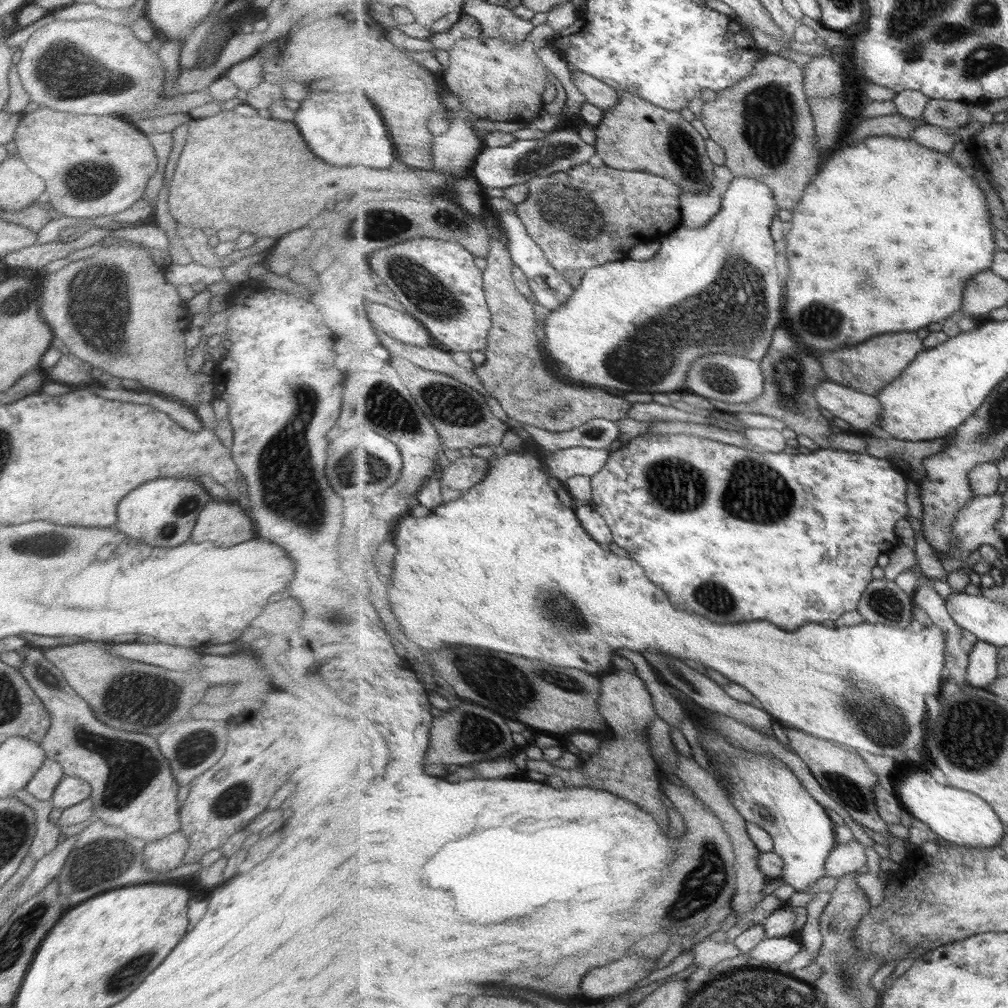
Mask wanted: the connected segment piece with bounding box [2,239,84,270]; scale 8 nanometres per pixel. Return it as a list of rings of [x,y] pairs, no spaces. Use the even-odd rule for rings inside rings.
[[[61,239],[49,241],[44,244],[36,244],[10,252],[2,259],[4,264],[12,266],[12,268],[30,268],[30,270],[39,270],[46,264],[66,258],[72,252],[76,252],[78,248],[82,248],[82,240],[78,242],[63,243]]]

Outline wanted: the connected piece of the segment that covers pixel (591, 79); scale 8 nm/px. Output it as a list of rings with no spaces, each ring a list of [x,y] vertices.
[[[582,70],[576,71],[573,76],[578,88],[584,92],[587,100],[592,104],[603,108],[605,111],[620,104],[622,94],[618,89]]]

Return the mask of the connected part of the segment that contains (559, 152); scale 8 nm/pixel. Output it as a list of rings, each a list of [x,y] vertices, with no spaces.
[[[576,129],[556,130],[546,137],[540,139],[523,140],[518,139],[516,143],[505,147],[486,147],[478,156],[477,164],[472,173],[476,176],[483,191],[487,188],[508,189],[516,185],[528,185],[531,179],[536,177],[552,176],[556,173],[562,174],[579,165],[589,164],[590,158],[599,154],[597,145],[588,143],[580,131]]]

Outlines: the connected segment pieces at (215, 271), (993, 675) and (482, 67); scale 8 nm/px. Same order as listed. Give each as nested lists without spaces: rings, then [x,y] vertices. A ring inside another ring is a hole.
[[[172,262],[166,266],[164,277],[168,283],[176,287],[181,284],[196,284],[196,282],[208,285],[224,280],[224,271],[225,268],[222,266],[208,267],[194,262],[178,265]]]
[[[980,640],[971,648],[968,682],[972,687],[986,688],[1001,676],[1000,649],[1001,647]]]
[[[547,22],[535,28],[524,43],[510,43],[504,38],[473,38],[459,40],[451,47],[452,65],[444,73],[446,88],[458,95],[464,103],[464,116],[467,118],[488,119],[498,122],[526,122],[531,124],[544,112],[544,96],[550,82],[551,69],[540,57],[540,48],[546,48],[558,36],[555,29]]]

